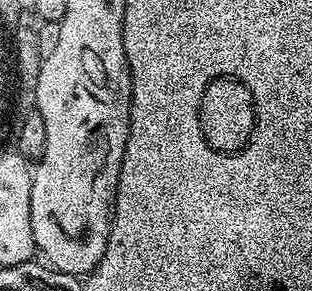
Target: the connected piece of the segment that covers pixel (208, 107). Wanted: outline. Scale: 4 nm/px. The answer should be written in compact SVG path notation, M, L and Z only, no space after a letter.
M235 72L210 76L199 92L199 100L195 100L195 124L199 124L199 140L203 140L203 148L207 148L211 156L243 156L243 152L251 148L255 132L259 132L259 100L255 100L251 84L247 84L243 76L235 76Z

